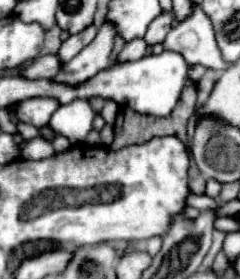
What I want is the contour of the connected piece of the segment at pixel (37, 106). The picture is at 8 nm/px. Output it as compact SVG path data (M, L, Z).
M30 98L20 102L20 110L16 110L16 116L20 122L44 128L48 126L50 116L58 110L58 106L60 102L56 98Z

